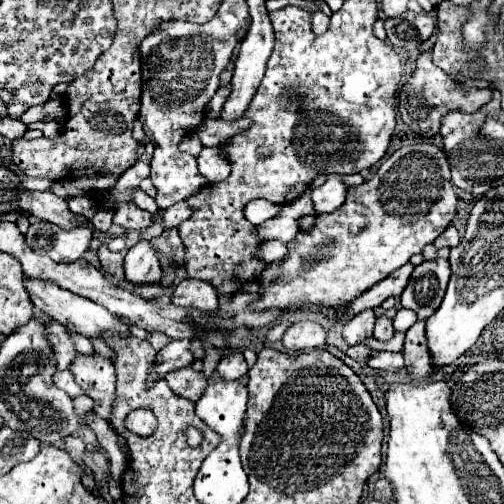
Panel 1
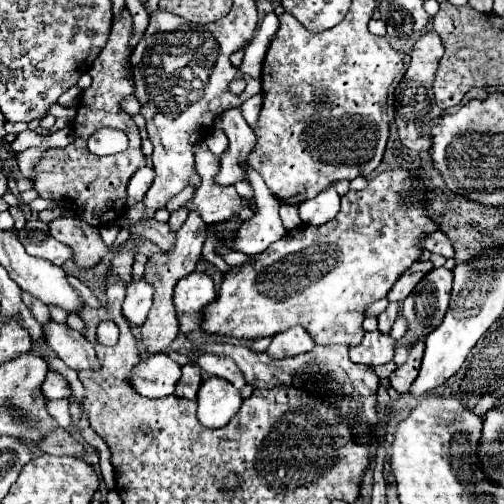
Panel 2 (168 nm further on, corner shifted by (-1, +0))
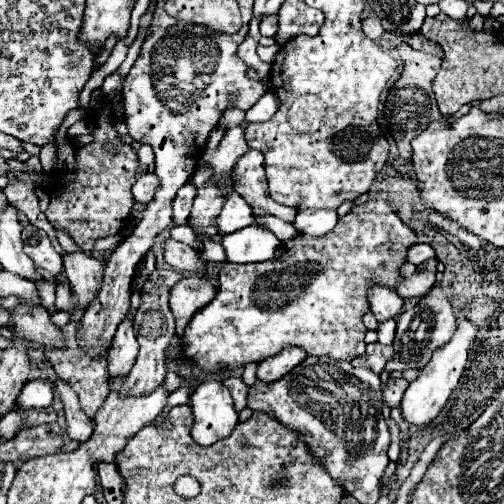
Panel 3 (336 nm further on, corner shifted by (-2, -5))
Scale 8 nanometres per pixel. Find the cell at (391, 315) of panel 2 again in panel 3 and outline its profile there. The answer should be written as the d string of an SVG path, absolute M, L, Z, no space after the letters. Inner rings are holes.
M374 286L374 288L370 288L370 294L376 294L376 296L368 296L368 302L370 302L370 310L378 322L396 318L402 312L404 302L394 290L384 288L384 286Z

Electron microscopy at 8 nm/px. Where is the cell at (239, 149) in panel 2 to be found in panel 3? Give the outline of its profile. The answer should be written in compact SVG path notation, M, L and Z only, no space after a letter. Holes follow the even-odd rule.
M248 148L246 154L238 160L232 170L234 174L234 190L254 208L254 214L268 212L286 222L292 222L296 216L296 208L282 206L268 196L268 184L264 176L264 156L260 150Z

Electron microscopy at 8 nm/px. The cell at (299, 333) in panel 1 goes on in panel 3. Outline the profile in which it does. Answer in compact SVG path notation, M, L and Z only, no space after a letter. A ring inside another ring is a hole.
M284 348L282 352L274 354L272 358L266 358L260 362L258 366L258 378L264 380L264 382L274 382L278 380L280 376L288 374L294 366L298 366L302 360L306 358L306 352L302 348Z

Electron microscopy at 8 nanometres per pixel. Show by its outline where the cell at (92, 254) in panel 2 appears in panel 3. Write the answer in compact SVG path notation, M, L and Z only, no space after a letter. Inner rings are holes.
M82 250L64 254L66 276L70 280L74 296L78 298L78 306L86 308L98 294L98 286L102 284L102 268L106 266L106 260L110 254L112 254L112 250L106 250L102 260L90 256Z

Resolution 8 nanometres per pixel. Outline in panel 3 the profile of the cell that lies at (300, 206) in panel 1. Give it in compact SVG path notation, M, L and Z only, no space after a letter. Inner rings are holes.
M258 224L222 236L222 246L226 250L228 262L236 262L236 264L270 260L280 244L282 242L270 230Z

